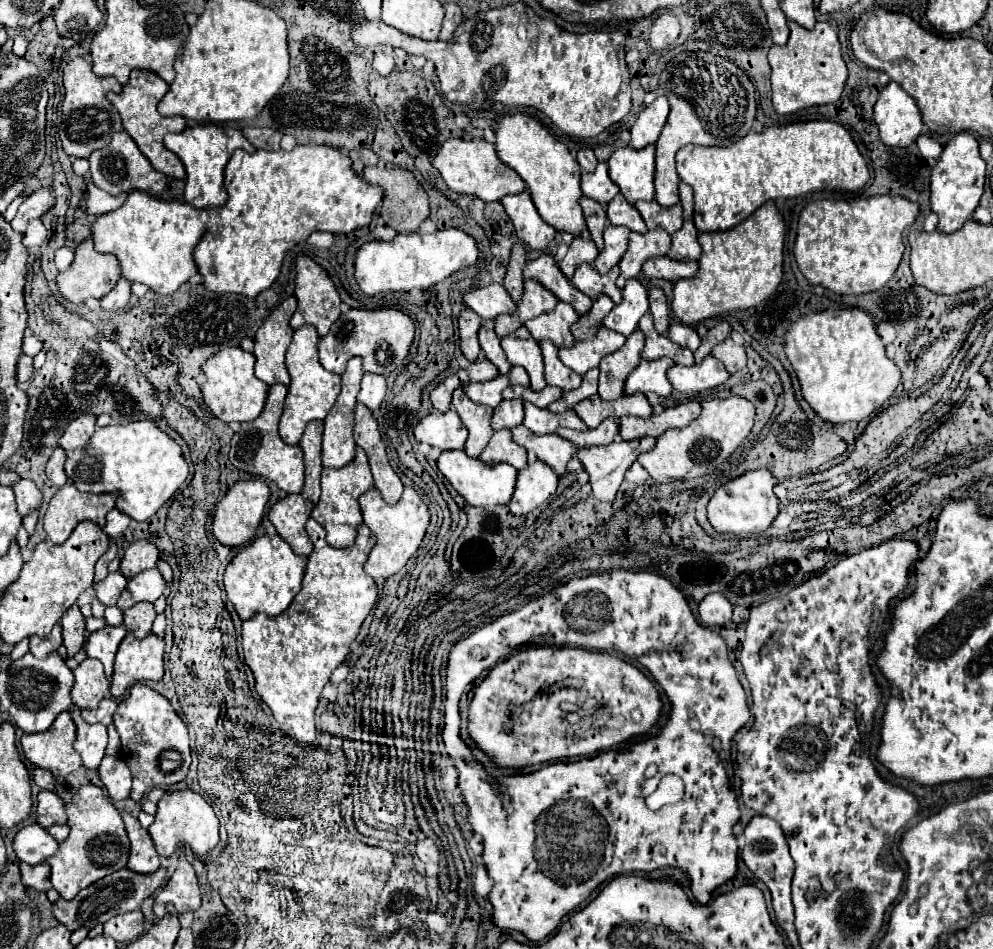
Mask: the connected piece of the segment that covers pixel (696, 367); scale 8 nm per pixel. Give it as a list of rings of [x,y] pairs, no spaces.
[[[706,356],[702,364],[692,364],[692,366],[674,364],[666,372],[666,376],[674,386],[674,390],[684,394],[700,394],[704,390],[724,384],[730,378],[724,364],[720,364],[720,360],[716,360],[714,356]]]

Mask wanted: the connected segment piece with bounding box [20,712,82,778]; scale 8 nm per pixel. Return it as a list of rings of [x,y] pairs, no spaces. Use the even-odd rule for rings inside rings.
[[[62,712],[46,732],[24,734],[20,746],[28,762],[50,770],[52,776],[60,778],[82,768],[82,760],[74,752],[74,740],[76,724],[70,712]]]

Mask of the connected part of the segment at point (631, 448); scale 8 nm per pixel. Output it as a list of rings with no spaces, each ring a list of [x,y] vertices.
[[[644,436],[638,440],[614,440],[606,446],[592,446],[592,448],[578,448],[576,456],[580,458],[584,470],[590,476],[590,486],[594,498],[602,502],[612,502],[626,470],[638,458],[638,454],[648,452],[656,440],[652,436]]]

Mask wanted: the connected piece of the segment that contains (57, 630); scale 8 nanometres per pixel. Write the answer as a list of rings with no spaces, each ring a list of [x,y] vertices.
[[[56,624],[46,638],[38,638],[38,636],[32,636],[32,638],[30,638],[30,652],[32,652],[34,656],[38,656],[38,658],[46,658],[46,656],[48,656],[50,652],[54,652],[60,644],[62,644],[62,626]]]

